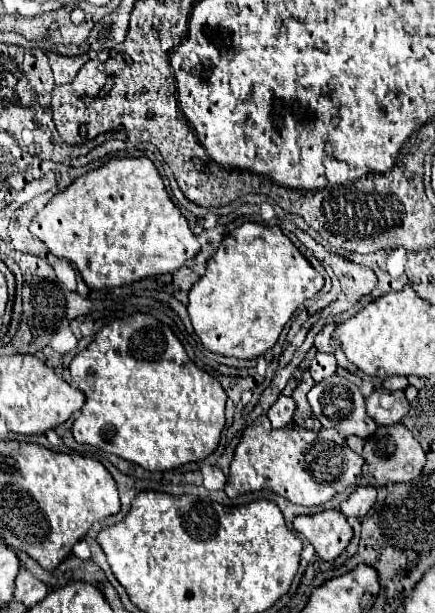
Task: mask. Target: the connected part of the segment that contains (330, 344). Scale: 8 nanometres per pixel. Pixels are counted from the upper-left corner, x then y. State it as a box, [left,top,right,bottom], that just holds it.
[315,325,339,353]

